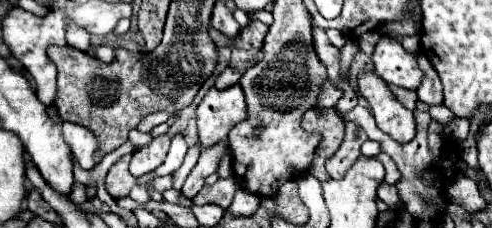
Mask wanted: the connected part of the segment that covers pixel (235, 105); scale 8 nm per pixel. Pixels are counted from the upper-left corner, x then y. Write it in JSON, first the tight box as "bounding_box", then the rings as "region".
{"bounding_box":[197,85,247,147],"region":[[[239,85],[227,89],[211,87],[197,107],[199,145],[209,147],[219,141],[227,141],[233,125],[247,117],[245,97]]]}

